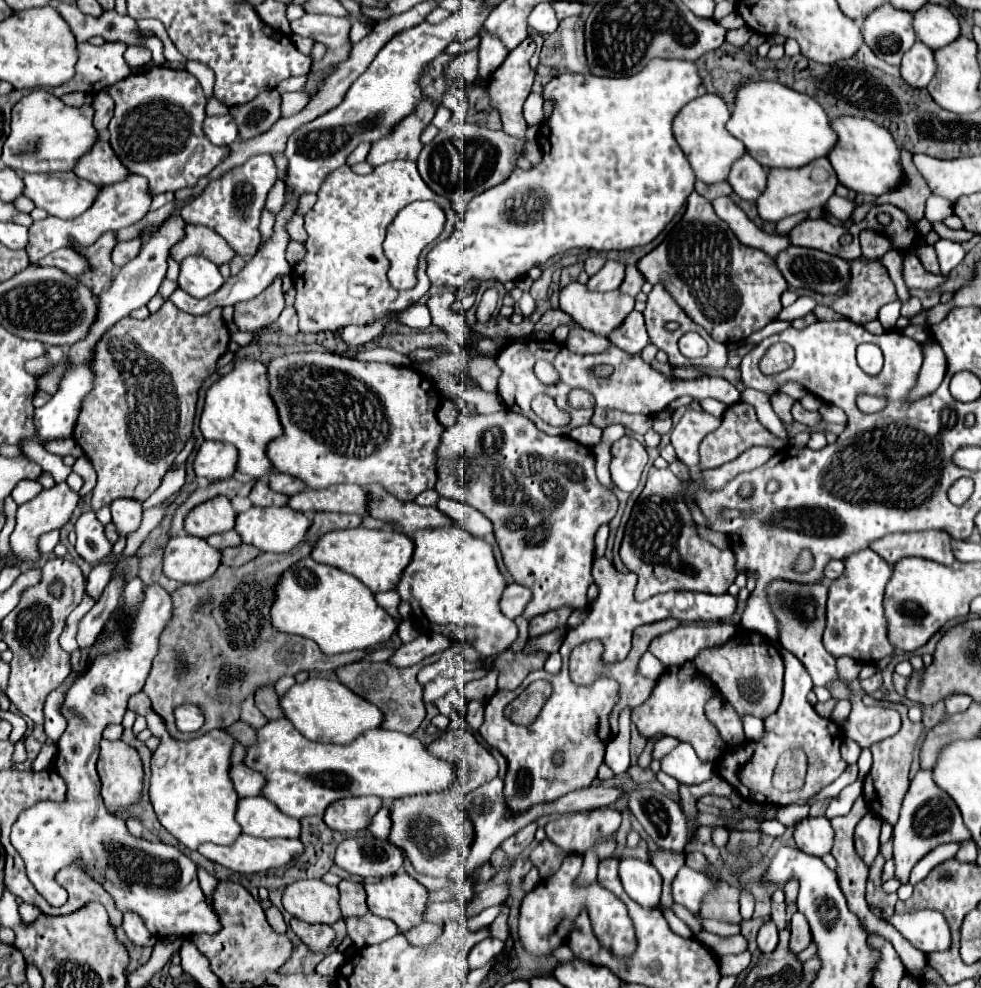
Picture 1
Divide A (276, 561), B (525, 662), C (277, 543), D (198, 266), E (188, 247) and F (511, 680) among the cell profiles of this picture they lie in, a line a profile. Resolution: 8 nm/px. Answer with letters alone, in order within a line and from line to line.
A
B F
C
D
E

